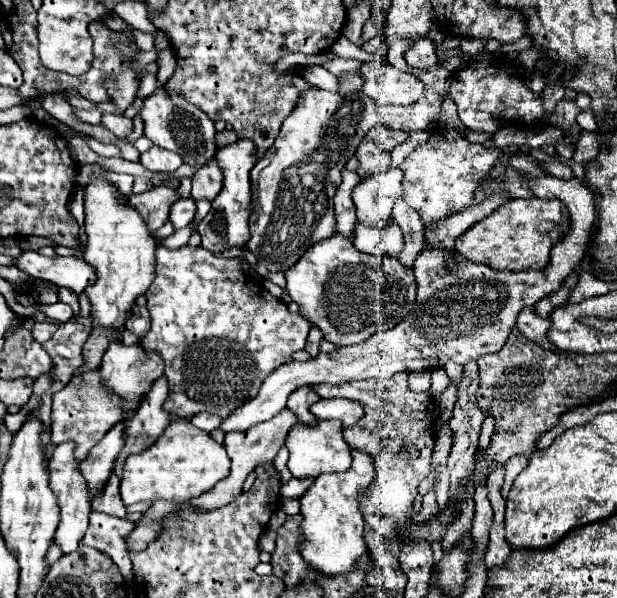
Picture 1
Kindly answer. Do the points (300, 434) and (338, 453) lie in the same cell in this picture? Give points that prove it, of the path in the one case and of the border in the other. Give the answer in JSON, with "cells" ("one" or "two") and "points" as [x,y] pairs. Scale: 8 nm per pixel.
{"cells":"one","points":[[335,462]]}

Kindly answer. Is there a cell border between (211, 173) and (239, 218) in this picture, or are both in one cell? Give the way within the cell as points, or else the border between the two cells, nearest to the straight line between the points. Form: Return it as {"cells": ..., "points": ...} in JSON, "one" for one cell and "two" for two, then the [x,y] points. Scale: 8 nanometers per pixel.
{"cells":"two","points":[[212,202],[221,192],[223,182],[222,169],[218,164],[217,158],[215,158]]}

